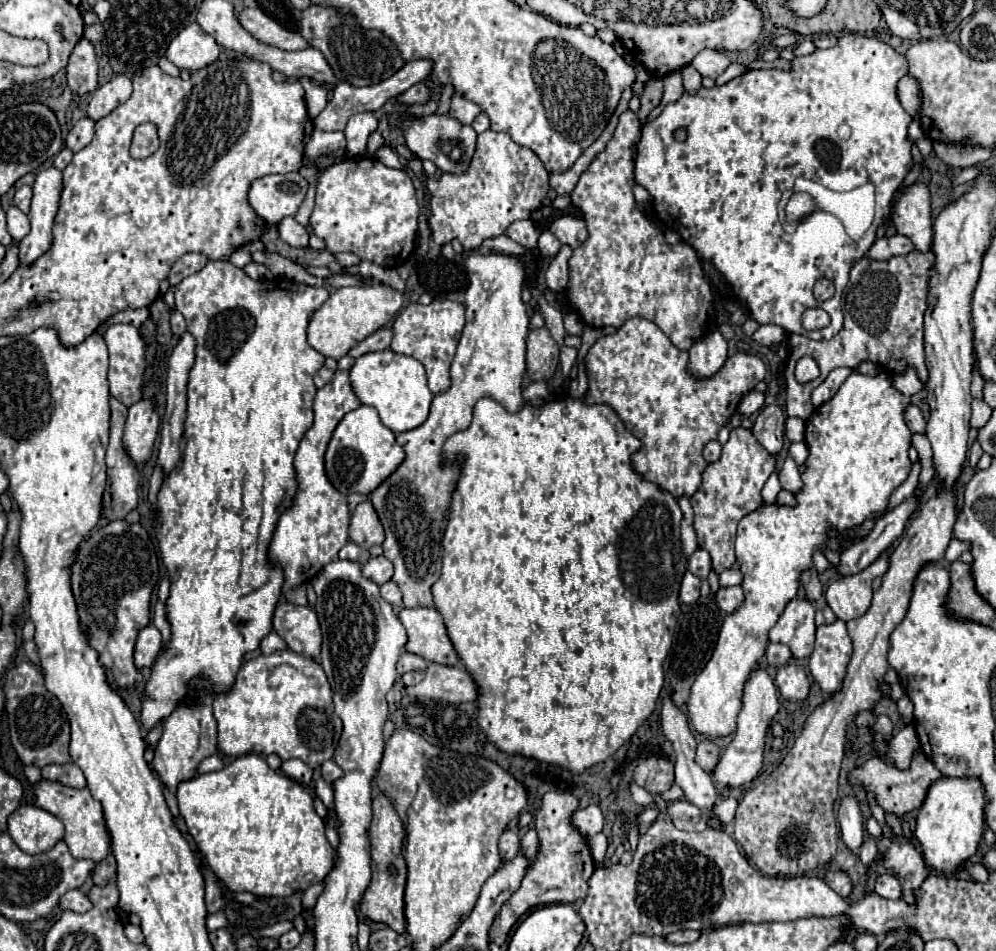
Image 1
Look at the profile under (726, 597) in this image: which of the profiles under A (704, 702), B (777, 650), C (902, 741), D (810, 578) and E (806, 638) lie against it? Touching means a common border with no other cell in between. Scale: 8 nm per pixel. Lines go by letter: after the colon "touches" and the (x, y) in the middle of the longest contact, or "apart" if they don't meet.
A: touches (742, 602)
B: apart
C: apart
D: apart
E: apart

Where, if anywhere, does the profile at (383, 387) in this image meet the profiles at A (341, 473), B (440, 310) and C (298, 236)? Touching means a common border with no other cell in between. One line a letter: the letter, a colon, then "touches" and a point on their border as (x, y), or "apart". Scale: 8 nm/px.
A: touches (380, 418)
B: touches (420, 363)
C: apart

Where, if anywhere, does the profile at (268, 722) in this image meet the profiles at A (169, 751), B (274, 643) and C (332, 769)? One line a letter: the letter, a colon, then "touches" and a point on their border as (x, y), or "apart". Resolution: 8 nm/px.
A: touches (216, 723)
B: touches (274, 651)
C: touches (324, 761)

